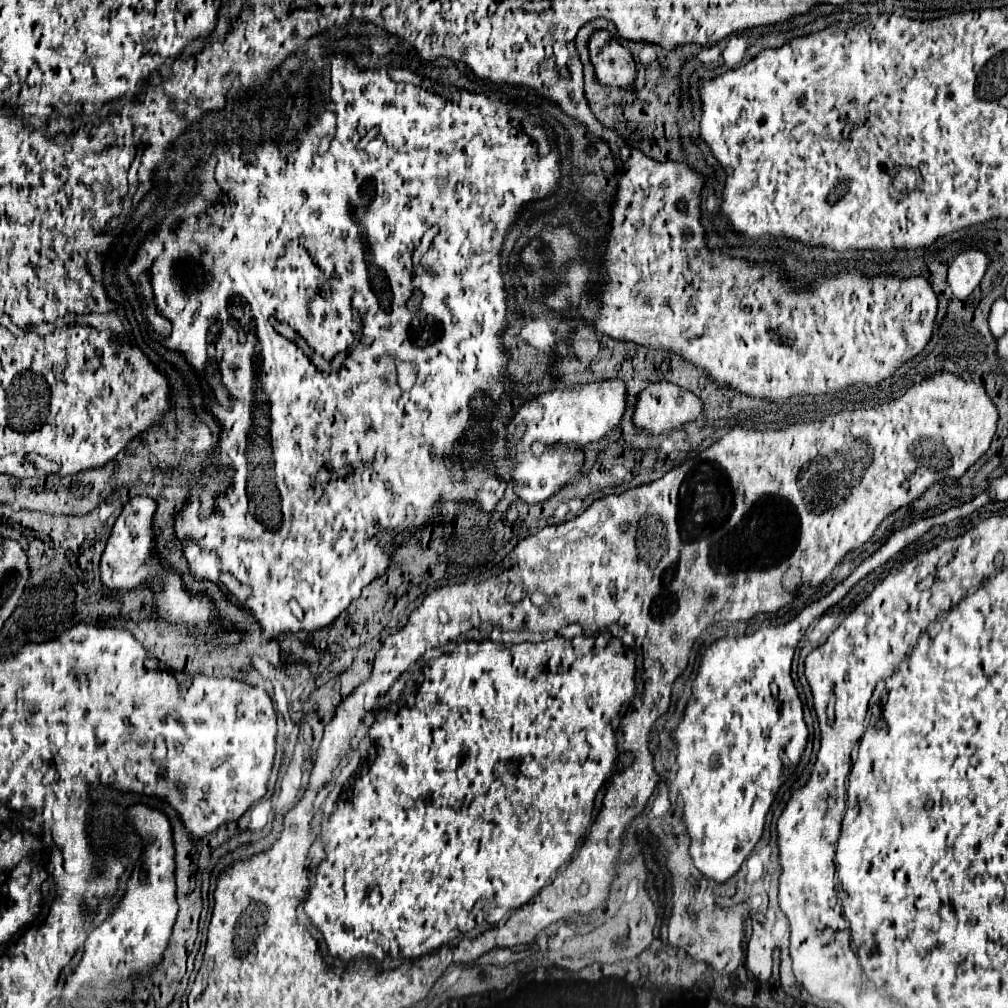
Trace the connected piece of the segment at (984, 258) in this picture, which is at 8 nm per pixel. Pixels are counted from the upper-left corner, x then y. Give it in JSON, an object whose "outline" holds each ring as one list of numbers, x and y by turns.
{"outline":[[972,248,958,254,948,268,948,284,952,294,960,300,966,300,970,292,980,284,980,278,988,264,990,256,980,248]]}

